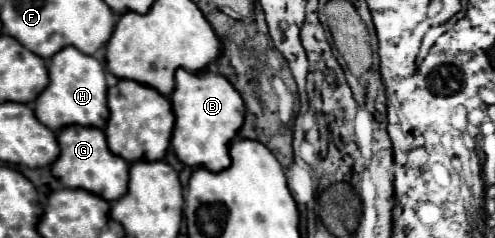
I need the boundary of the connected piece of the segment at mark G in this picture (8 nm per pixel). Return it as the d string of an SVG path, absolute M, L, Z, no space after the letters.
M67 126L57 132L57 142L59 142L61 154L51 164L51 174L65 188L83 188L87 192L101 196L107 202L117 200L117 196L125 192L125 180L129 180L129 174L127 174L129 162L109 152L103 130L87 128L87 126Z

